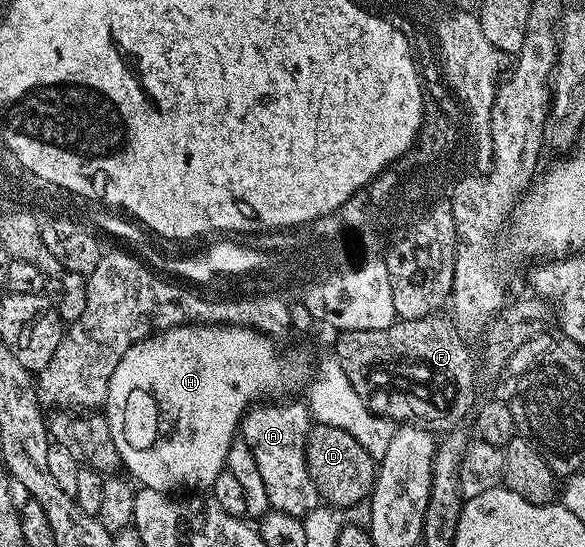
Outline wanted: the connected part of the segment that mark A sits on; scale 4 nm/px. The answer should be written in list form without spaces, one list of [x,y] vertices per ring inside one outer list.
[[[261,401],[250,407],[241,421],[239,435],[250,446],[255,462],[259,465],[270,508],[304,520],[305,516],[316,511],[319,506],[319,496],[315,481],[311,481],[305,452],[305,439],[311,426],[311,416],[304,402],[277,402],[281,401]]]

